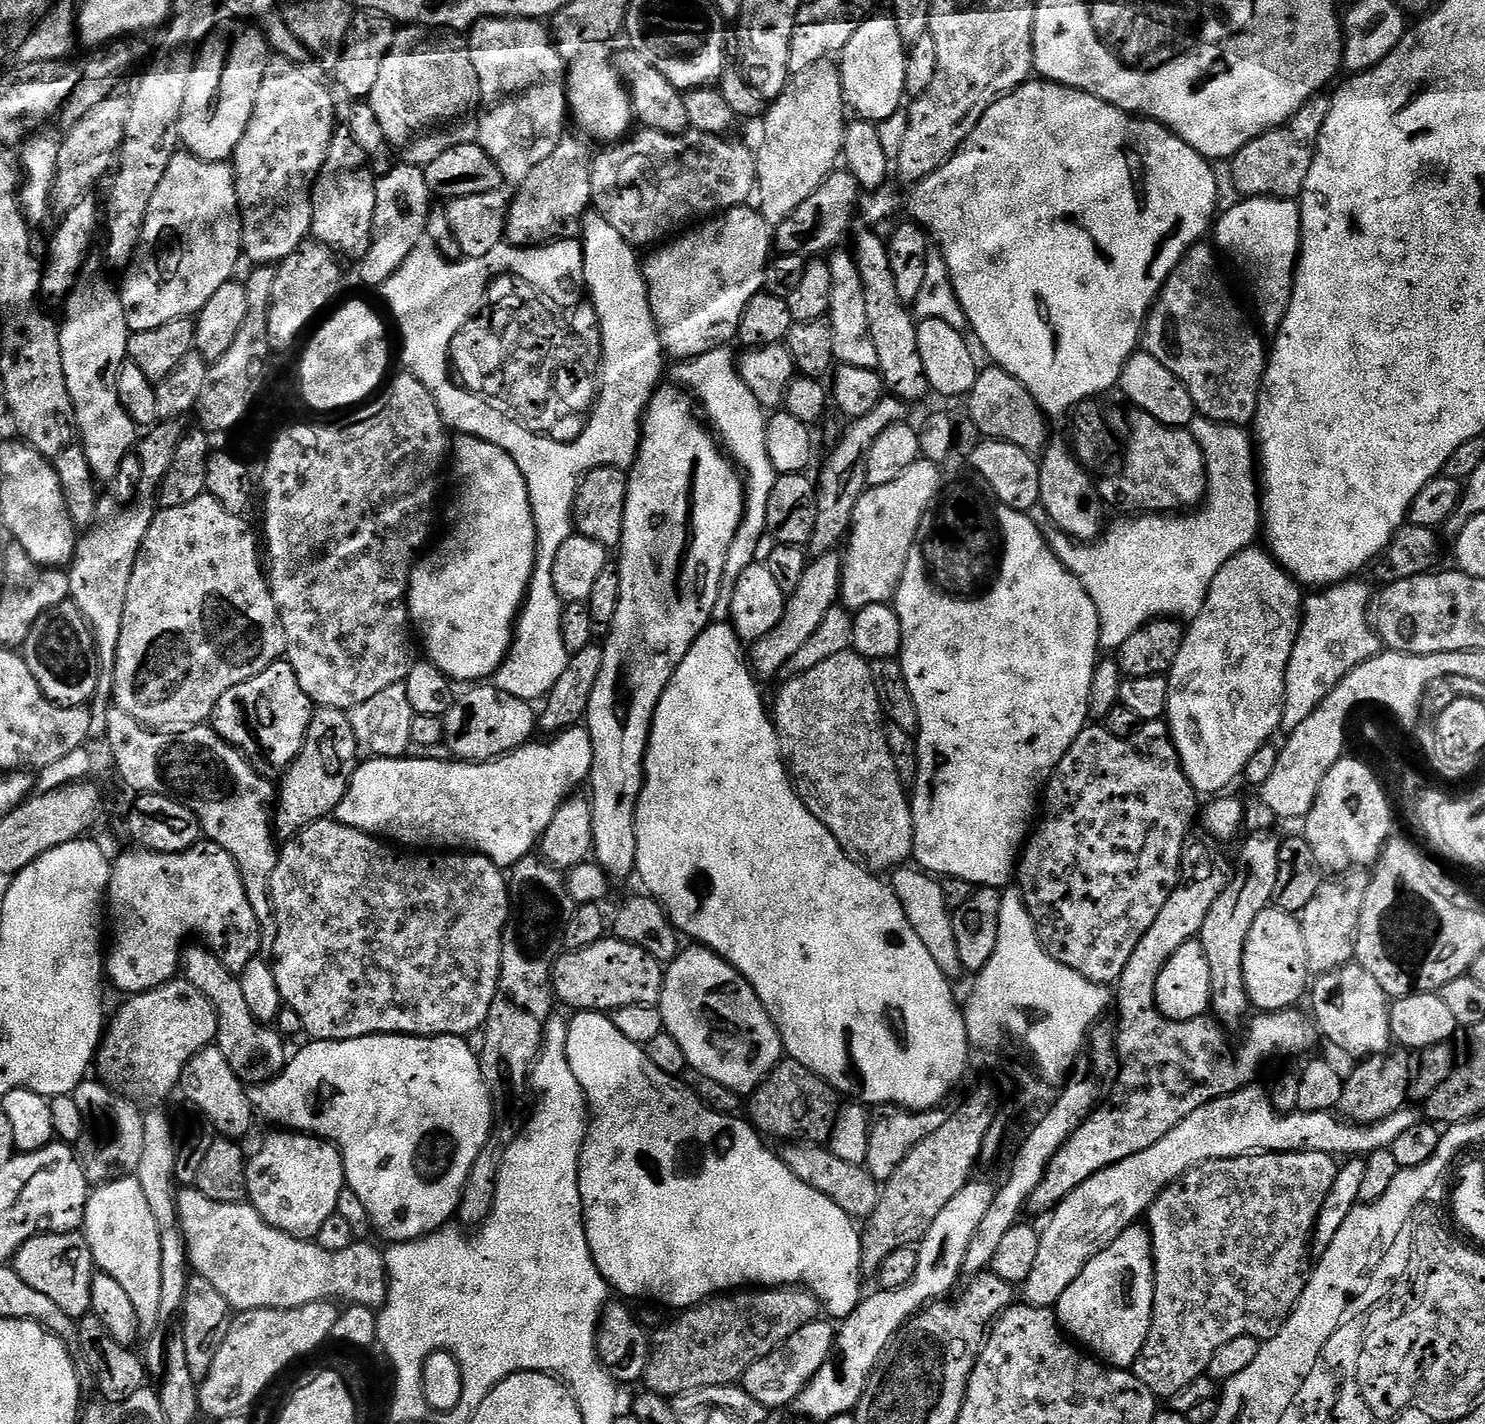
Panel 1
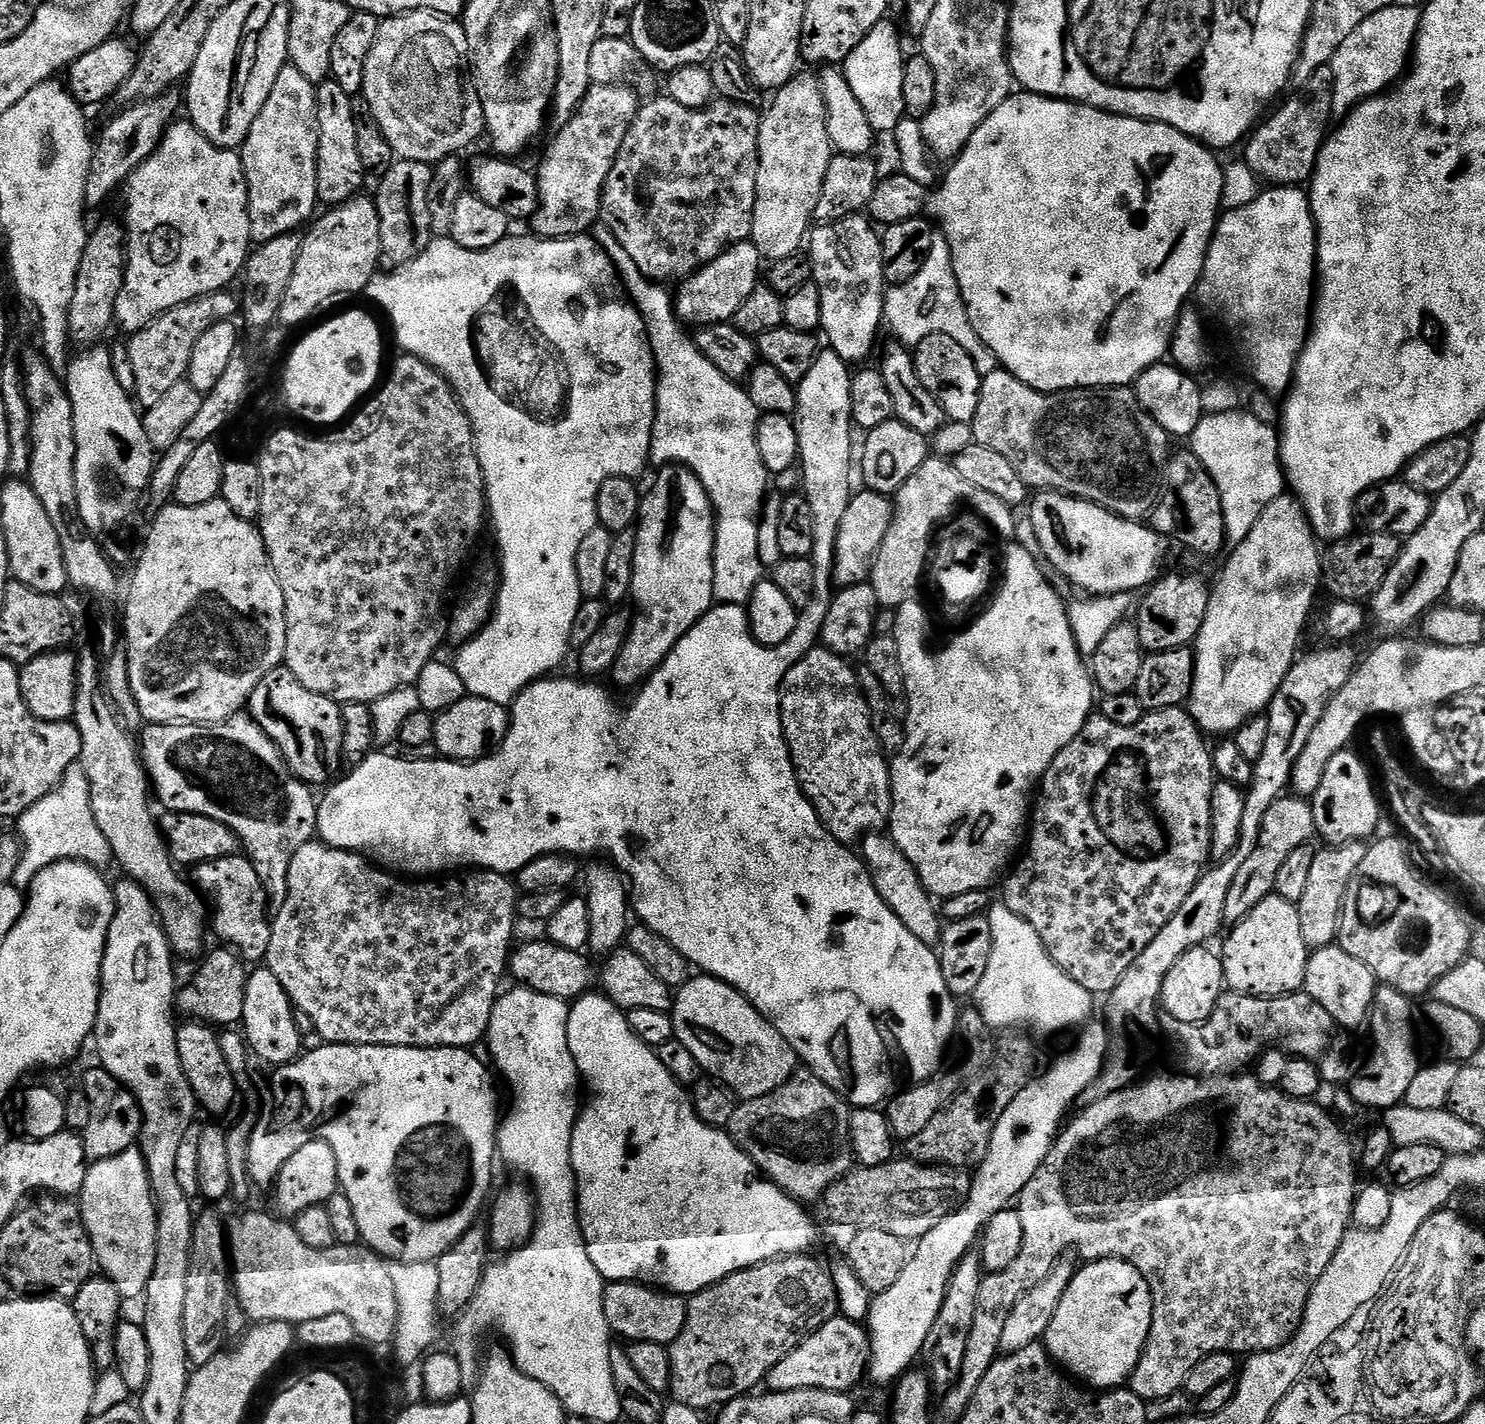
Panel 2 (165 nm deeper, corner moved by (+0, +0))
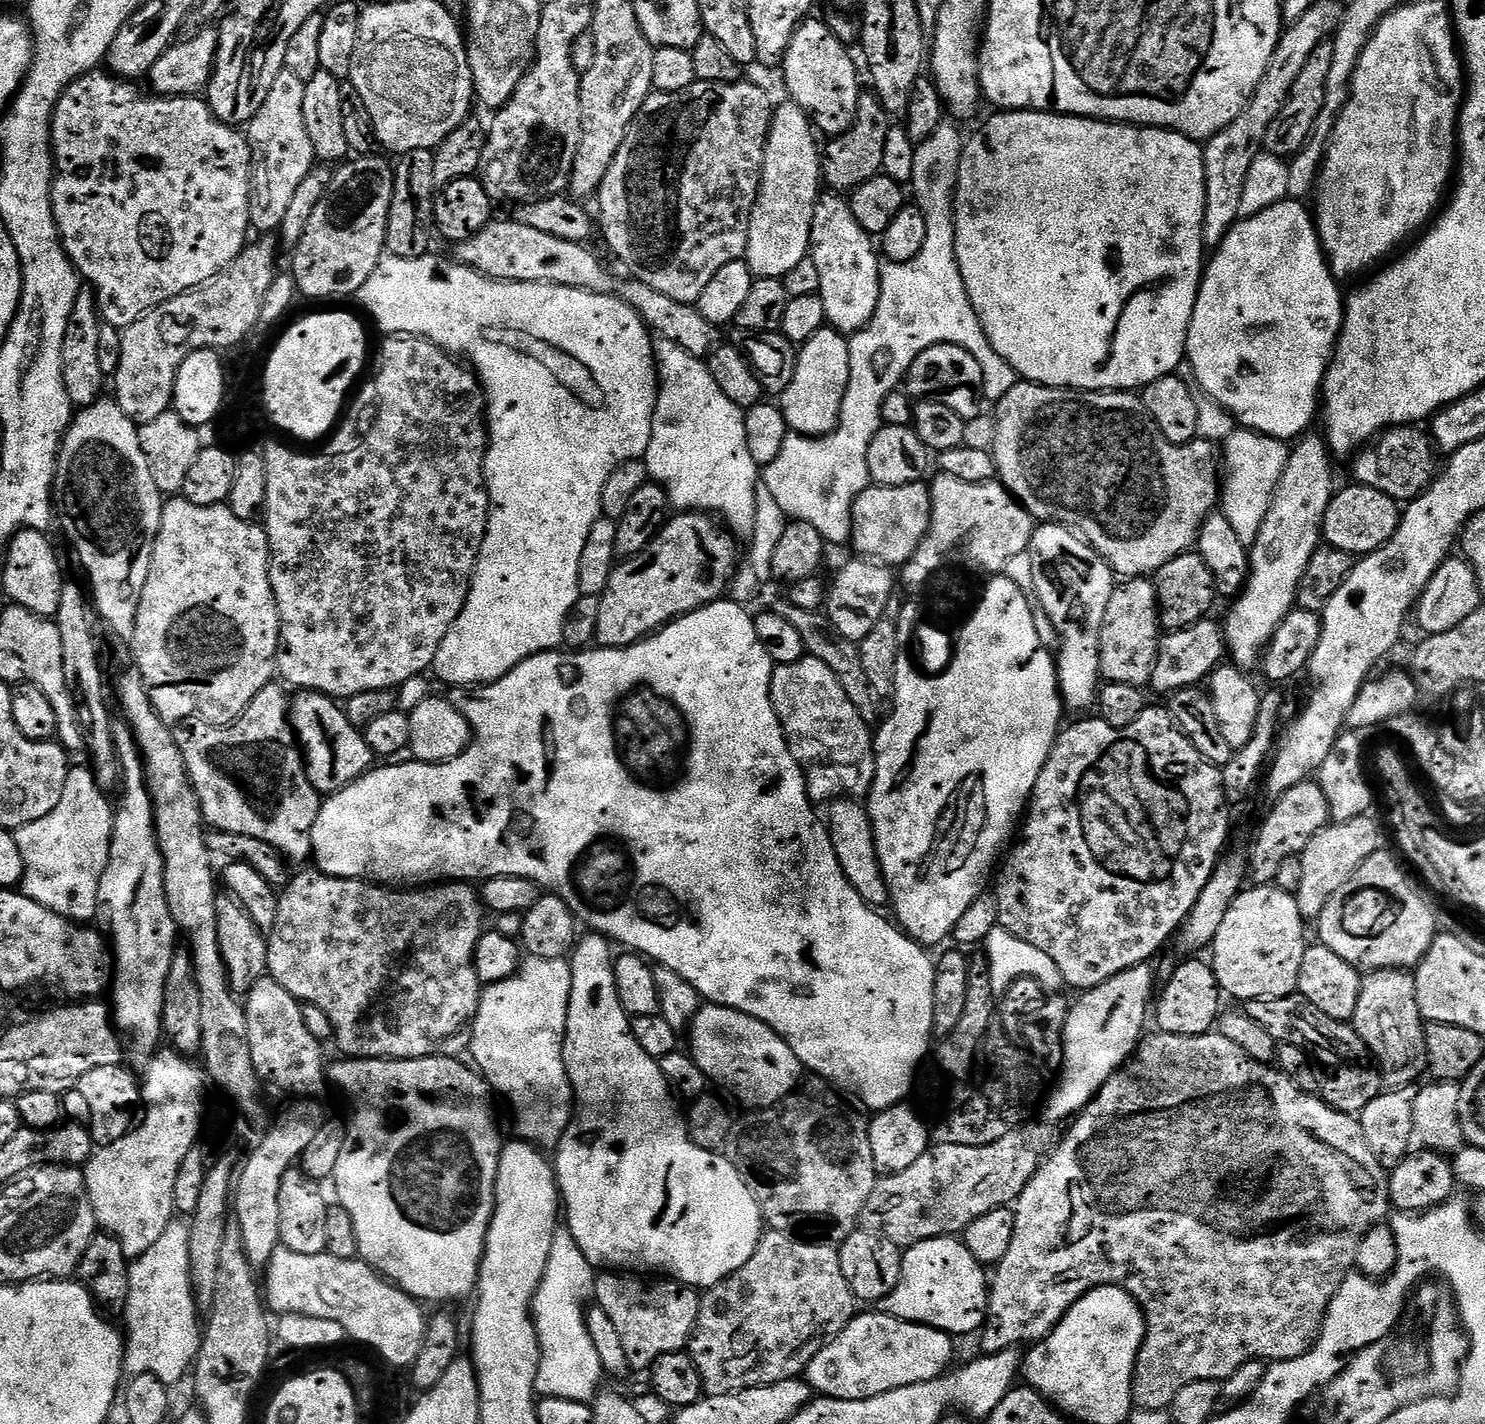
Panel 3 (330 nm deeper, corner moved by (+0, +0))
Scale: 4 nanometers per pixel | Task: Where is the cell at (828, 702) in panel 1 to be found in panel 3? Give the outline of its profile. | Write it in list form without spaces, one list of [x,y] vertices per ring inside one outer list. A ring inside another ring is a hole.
[[[804,655],[798,662],[778,664],[772,670],[772,705],[784,731],[790,754],[798,762],[808,782],[808,796],[814,802],[831,802],[841,798],[864,798],[872,788],[874,770],[876,769],[876,749],[874,732],[868,723],[858,714],[854,702],[846,698],[842,682],[818,658]]]

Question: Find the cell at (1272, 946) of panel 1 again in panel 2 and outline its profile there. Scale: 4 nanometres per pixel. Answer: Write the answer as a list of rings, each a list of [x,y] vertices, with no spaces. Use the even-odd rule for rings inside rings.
[[[1268,896],[1231,929],[1224,944],[1224,983],[1241,996],[1291,996],[1304,987],[1310,950],[1302,938],[1298,907],[1286,898]]]

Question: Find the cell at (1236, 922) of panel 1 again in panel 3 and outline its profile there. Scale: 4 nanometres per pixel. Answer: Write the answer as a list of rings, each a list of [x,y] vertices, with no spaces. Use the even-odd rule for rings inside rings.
[[[1312,778],[1286,790],[1286,794],[1282,794],[1271,807],[1268,817],[1261,822],[1260,829],[1256,832],[1256,841],[1248,856],[1250,880],[1256,886],[1271,885],[1284,859],[1299,856],[1302,850],[1306,850],[1306,842],[1310,842],[1310,838],[1318,834],[1318,830],[1330,823],[1326,794],[1322,794],[1322,786]]]

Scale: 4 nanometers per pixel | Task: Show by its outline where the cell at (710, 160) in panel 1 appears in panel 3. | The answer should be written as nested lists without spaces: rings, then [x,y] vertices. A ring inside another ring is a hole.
[[[697,80],[696,83],[686,86],[686,90],[677,92],[653,91],[642,102],[642,110],[628,127],[626,138],[622,146],[618,146],[618,154],[614,154],[614,162],[610,162],[610,170],[606,170],[606,178],[602,178],[602,186],[598,193],[600,214],[598,228],[604,231],[604,240],[608,248],[629,268],[631,275],[637,280],[646,282],[653,290],[666,294],[666,298],[674,298],[674,302],[699,305],[702,290],[722,270],[722,266],[730,266],[730,262],[743,260],[748,255],[748,231],[752,207],[760,189],[760,175],[764,165],[764,151],[768,145],[768,131],[772,125],[774,100],[771,100],[756,84],[723,84],[722,82],[706,82]]]

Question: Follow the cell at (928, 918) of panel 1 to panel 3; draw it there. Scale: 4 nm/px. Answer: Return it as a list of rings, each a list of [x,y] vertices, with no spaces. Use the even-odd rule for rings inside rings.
[[[841,798],[839,800],[831,801],[827,805],[828,820],[826,816],[826,827],[828,829],[828,836],[832,840],[834,846],[834,854],[838,854],[838,862],[842,866],[842,874],[846,874],[846,878],[850,882],[850,886],[854,886],[854,890],[858,890],[858,894],[871,907],[880,910],[889,903],[888,887],[884,881],[882,874],[882,866],[878,862],[878,850],[874,842],[874,830],[872,823],[868,817],[868,809],[859,799],[856,798]]]

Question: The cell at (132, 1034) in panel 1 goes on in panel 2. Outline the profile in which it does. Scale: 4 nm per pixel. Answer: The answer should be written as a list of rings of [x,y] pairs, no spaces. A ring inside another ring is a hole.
[[[216,946],[203,957],[204,965],[196,972],[196,981],[179,989],[175,1007],[185,1012],[185,1017],[209,1026],[236,1026],[242,1021],[242,1005],[246,1002],[246,982],[249,969],[233,949]]]

